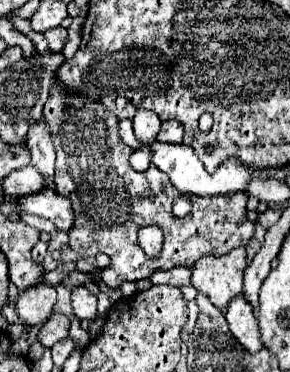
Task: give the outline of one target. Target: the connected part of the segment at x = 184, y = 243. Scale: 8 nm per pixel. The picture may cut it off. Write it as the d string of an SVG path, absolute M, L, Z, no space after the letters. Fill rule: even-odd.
M56 80L50 90L50 98L44 106L44 118L50 126L50 134L56 148L56 174L54 184L56 192L66 196L74 206L74 230L70 230L70 248L78 252L78 256L88 258L96 256L98 252L104 252L110 256L110 266L100 270L100 280L112 288L120 290L120 284L124 282L136 282L140 278L150 278L156 270L170 270L174 266L188 266L192 268L194 262L202 256L222 256L228 254L232 248L246 246L250 238L254 236L254 224L246 220L246 200L248 196L244 192L228 194L228 196L188 196L192 202L192 212L186 218L176 218L172 214L172 202L182 196L174 186L170 186L170 180L166 174L156 170L154 166L148 168L144 174L134 172L128 158L134 150L130 150L120 134L118 134L118 118L114 112L110 112L102 102L86 102L84 98L68 96L58 90ZM156 224L164 234L162 252L156 258L150 258L140 246L138 246L138 230L142 226Z

